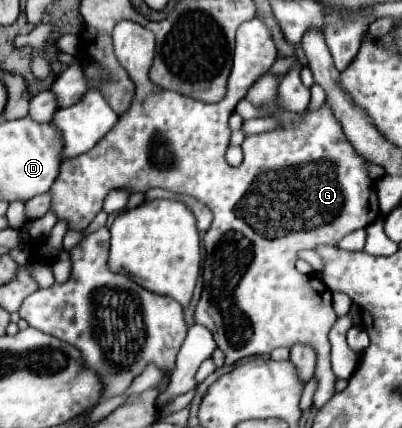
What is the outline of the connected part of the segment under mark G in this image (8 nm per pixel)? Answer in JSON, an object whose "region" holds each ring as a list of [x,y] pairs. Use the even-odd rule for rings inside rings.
{"region":[[[261,18],[247,20],[237,28],[237,46],[227,96],[217,104],[203,104],[189,96],[167,92],[151,84],[149,70],[155,57],[155,34],[139,26],[137,22],[119,22],[114,27],[113,47],[118,61],[137,86],[133,104],[127,114],[119,116],[113,132],[109,132],[97,146],[77,158],[63,160],[61,174],[49,190],[53,194],[51,210],[57,214],[57,218],[65,218],[71,230],[80,231],[101,212],[105,196],[113,190],[125,190],[129,194],[135,194],[147,192],[151,188],[163,188],[175,194],[193,196],[203,202],[213,212],[213,222],[203,236],[203,292],[195,308],[195,322],[211,330],[217,346],[225,352],[225,364],[233,364],[247,356],[267,356],[275,348],[293,348],[295,344],[311,346],[317,354],[317,390],[313,394],[313,404],[315,408],[321,408],[333,396],[333,386],[337,380],[329,362],[331,346],[327,338],[331,326],[337,320],[337,314],[331,306],[331,294],[327,286],[323,294],[317,277],[297,272],[295,262],[297,252],[311,250],[319,244],[337,244],[343,236],[369,226],[379,216],[377,192],[373,180],[367,174],[369,162],[357,156],[349,140],[345,140],[341,124],[337,124],[335,116],[325,104],[321,112],[275,114],[275,118],[279,118],[283,126],[273,132],[246,136],[243,142],[245,156],[241,166],[233,168],[227,164],[225,150],[229,148],[231,138],[229,116],[233,114],[237,102],[249,98],[253,104],[269,104],[269,100],[273,100],[275,96],[277,80],[281,80],[281,76],[273,76],[267,72],[277,60],[277,48],[273,44],[269,28],[263,24]],[[103,154],[115,154],[115,158],[109,162]]]}

